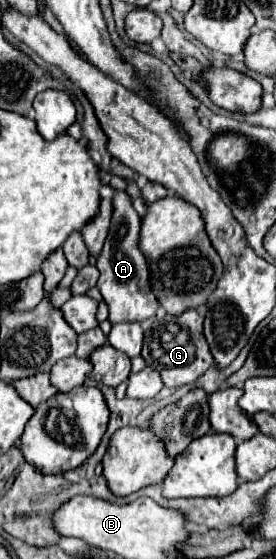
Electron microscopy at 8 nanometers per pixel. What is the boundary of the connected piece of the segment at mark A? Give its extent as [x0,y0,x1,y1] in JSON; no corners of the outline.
[97,190,159,324]

